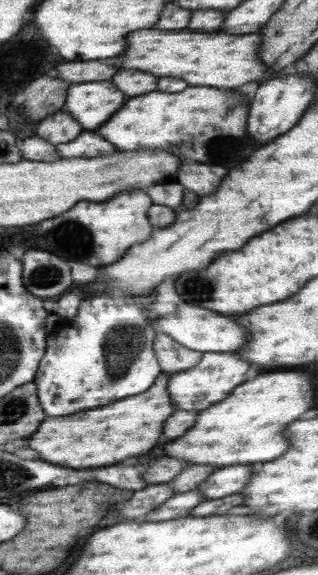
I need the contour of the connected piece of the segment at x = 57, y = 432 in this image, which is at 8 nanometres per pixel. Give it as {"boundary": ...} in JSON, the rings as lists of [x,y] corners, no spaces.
{"boundary":[[[163,372],[149,392],[119,400],[119,404],[95,408],[95,412],[79,412],[79,416],[47,418],[43,420],[43,428],[33,434],[31,448],[37,450],[39,458],[43,460],[51,460],[53,464],[77,470],[111,466],[123,462],[129,456],[145,454],[157,444],[163,432],[163,422],[175,412],[172,396],[167,392],[168,382],[170,374]]]}

